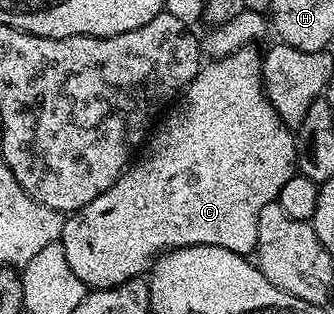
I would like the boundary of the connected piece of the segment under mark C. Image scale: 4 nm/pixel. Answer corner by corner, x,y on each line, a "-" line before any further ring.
244,46
225,57
204,63
193,78
193,82
178,97
177,103
162,117
162,120
158,127
150,133
149,139
142,149
143,157
141,157
141,152
134,163
123,169
117,182
113,182
113,186
109,186
109,190
105,190
105,194
97,194
97,198
93,198
93,202
89,202
78,212
70,213
63,221
61,243
65,250
65,262
69,262
73,274
77,274
77,278
81,278
81,282
87,285
88,289
112,288
118,284
124,284
127,280
136,279
140,275
139,268
150,269
158,257
170,252
173,248
221,246
225,250
233,250
238,256
254,253
257,246
257,222
261,218
261,210
265,210
265,206
276,203
281,194
281,186
285,186
285,182
289,182
289,178
293,178
297,174
295,132
283,125
277,110
273,110
273,106
265,94
261,52
260,49
255,49
255,46

